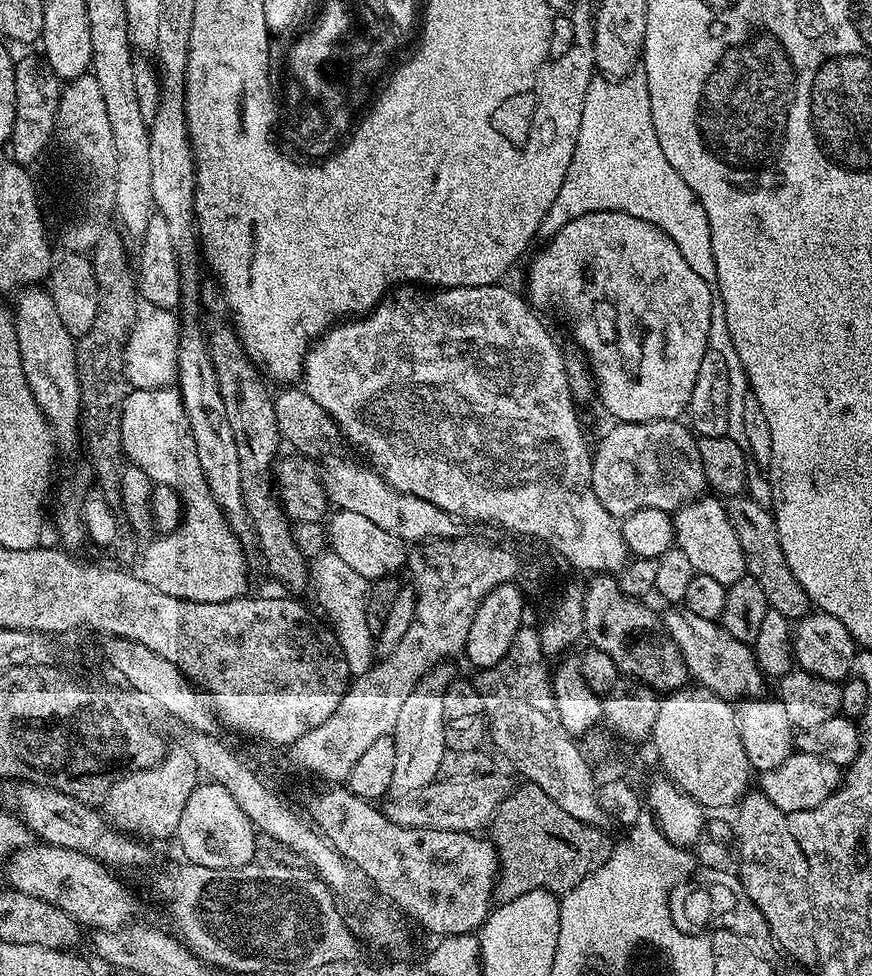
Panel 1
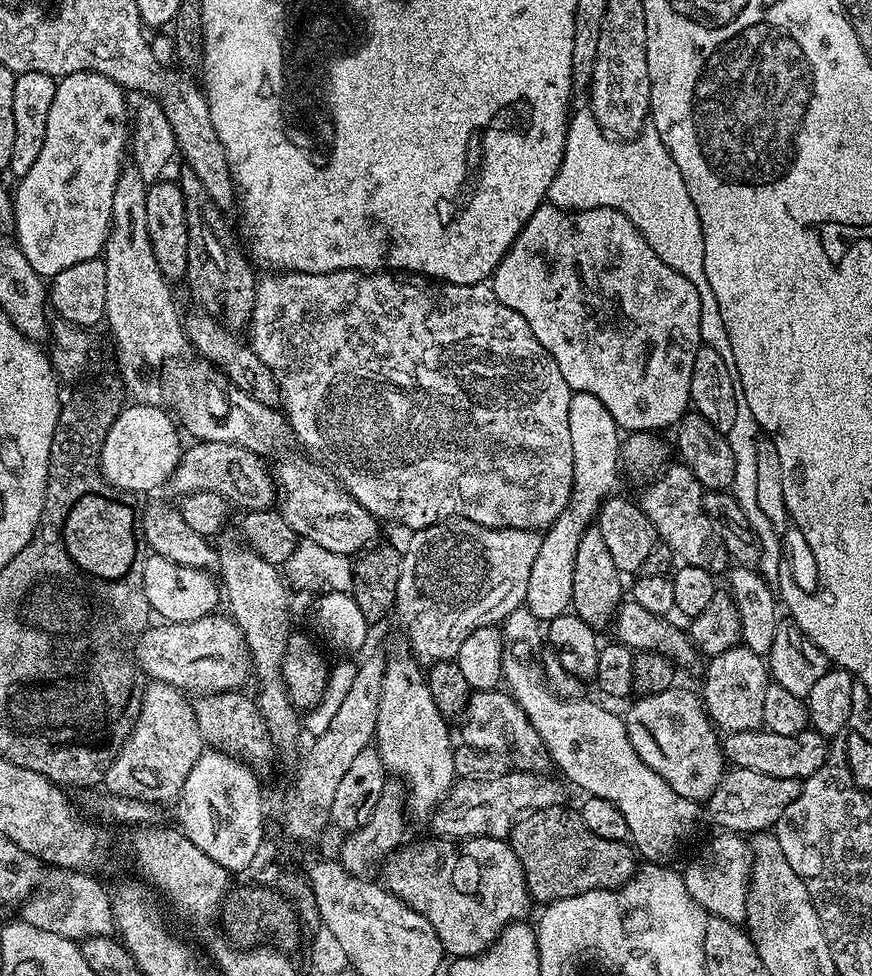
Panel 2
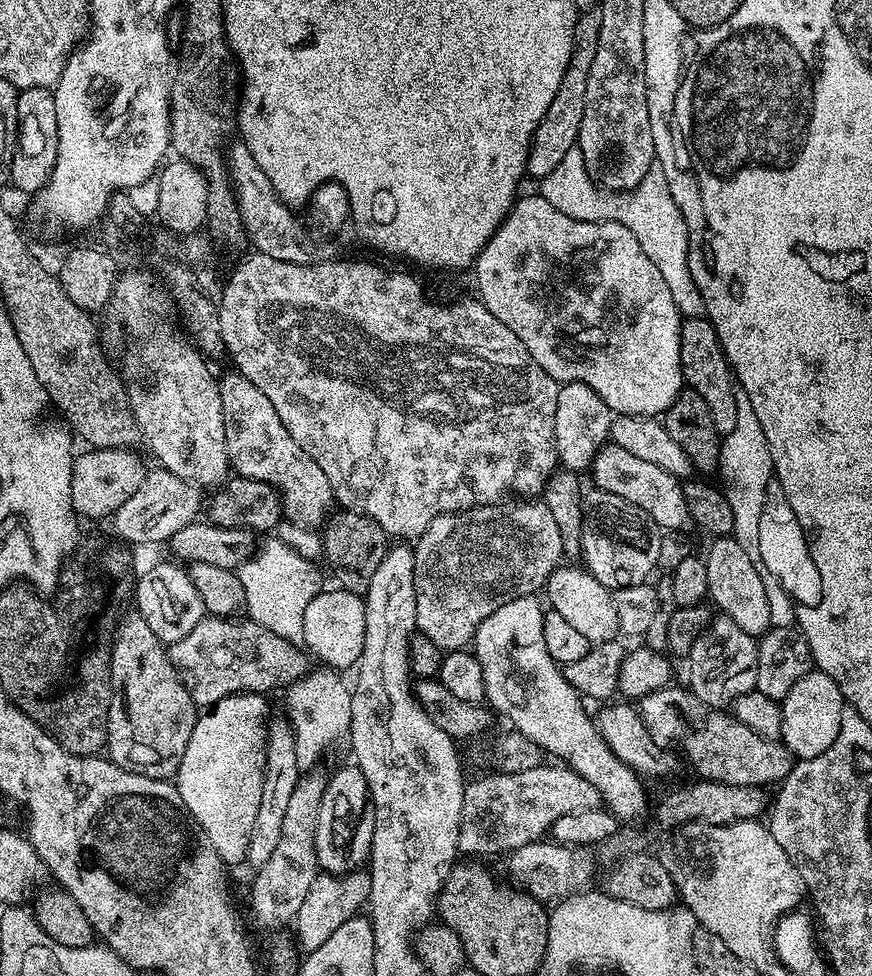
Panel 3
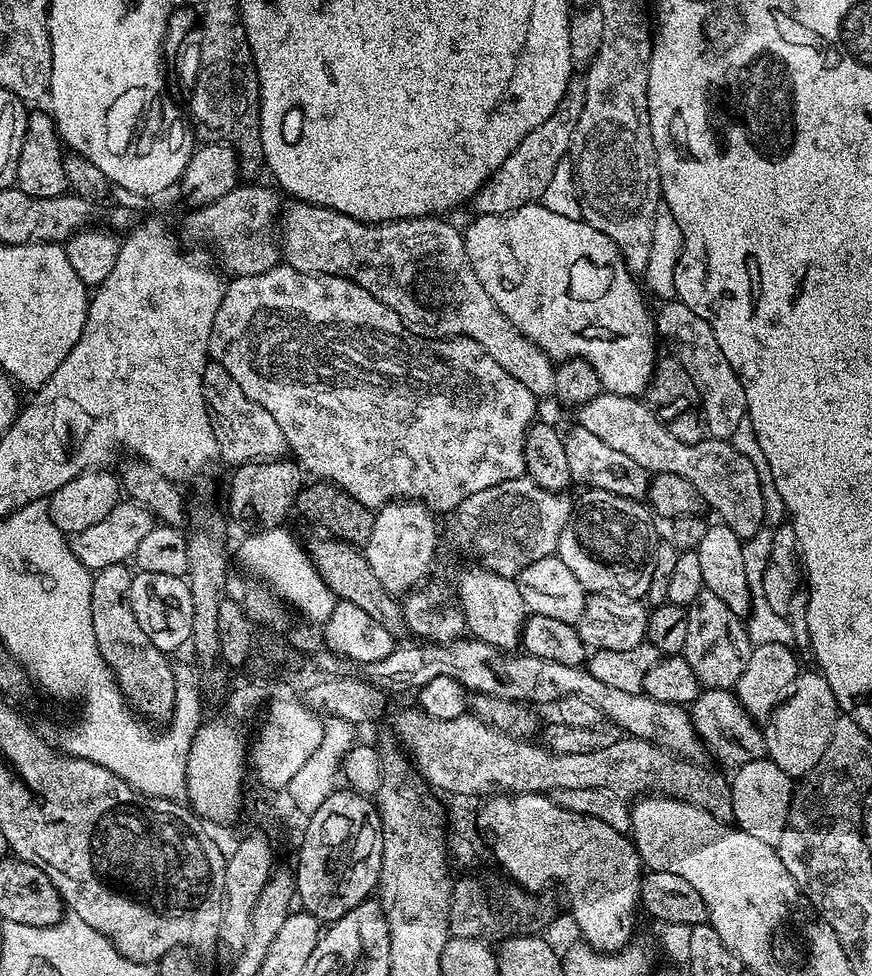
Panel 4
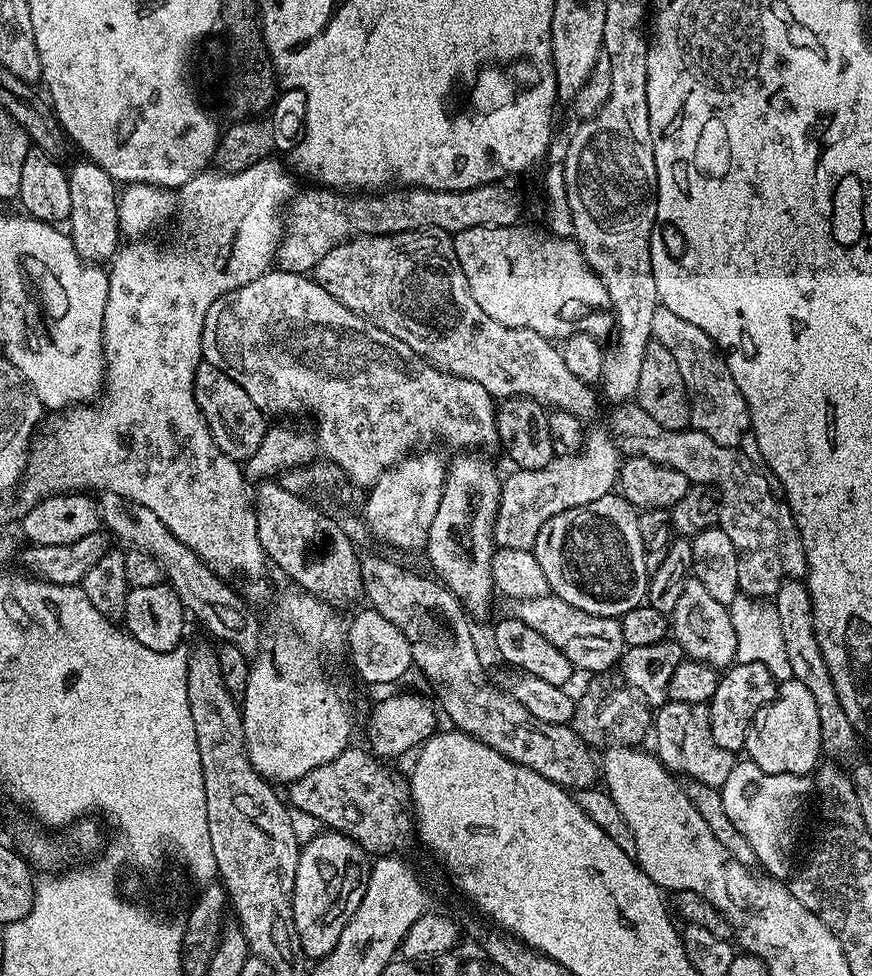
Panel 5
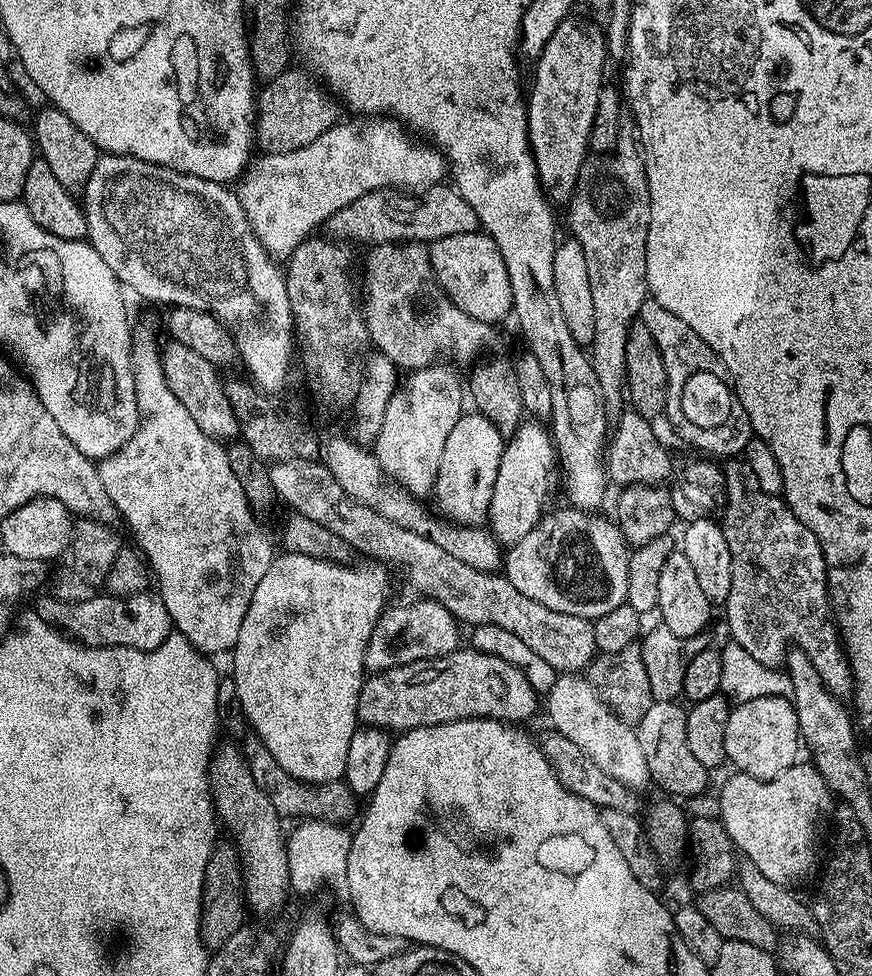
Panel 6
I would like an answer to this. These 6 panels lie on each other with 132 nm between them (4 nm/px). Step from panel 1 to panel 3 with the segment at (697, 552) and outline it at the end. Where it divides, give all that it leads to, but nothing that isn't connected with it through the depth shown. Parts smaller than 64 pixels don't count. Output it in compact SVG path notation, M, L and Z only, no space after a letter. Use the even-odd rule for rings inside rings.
M608 442L600 448L593 458L591 474L593 482L596 483L593 485L599 491L626 498L626 502L638 506L638 510L645 512L661 530L679 532L692 524L690 514L686 510L681 481L662 470L662 466L637 458L635 454L630 454L630 450L622 450L622 446Z

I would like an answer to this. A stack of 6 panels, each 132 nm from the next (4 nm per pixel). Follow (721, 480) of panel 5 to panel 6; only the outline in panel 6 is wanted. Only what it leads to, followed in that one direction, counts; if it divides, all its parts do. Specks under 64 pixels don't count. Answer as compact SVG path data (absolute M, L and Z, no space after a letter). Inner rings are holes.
M729 459L723 469L728 499L722 509L722 527L734 566L734 578L730 578L730 594L726 601L731 643L742 646L742 650L746 650L762 666L774 669L785 663L790 646L801 648L806 658L814 662L818 678L822 678L835 696L851 697L854 692L852 671L840 638L840 629L836 627L832 602L828 599L828 567L818 538L806 530L802 522L798 522L779 495L773 494L758 478L754 478L754 470L750 470L744 459Z

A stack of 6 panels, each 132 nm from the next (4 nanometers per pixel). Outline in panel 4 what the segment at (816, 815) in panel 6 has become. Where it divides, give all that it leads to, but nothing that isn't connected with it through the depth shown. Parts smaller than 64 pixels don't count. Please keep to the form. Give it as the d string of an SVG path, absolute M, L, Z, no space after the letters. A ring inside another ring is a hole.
M765 758L741 764L731 773L730 779L734 802L732 820L735 827L746 834L754 834L754 838L762 838L762 842L773 846L779 845L782 834L786 830L786 822L792 805L793 777L778 770L773 760Z

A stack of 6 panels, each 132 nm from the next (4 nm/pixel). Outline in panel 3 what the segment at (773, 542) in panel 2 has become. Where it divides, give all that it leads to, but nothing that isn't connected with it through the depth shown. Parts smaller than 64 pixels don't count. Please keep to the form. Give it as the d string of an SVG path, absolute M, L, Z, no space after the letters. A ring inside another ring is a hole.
M740 403L734 421L734 430L730 430L730 434L726 434L721 439L718 476L724 479L722 488L730 502L730 510L734 514L732 536L738 542L738 546L746 550L750 562L757 564L758 574L766 586L766 602L770 602L772 598L776 598L776 594L785 592L780 580L774 574L770 574L770 570L760 563L758 548L758 521L762 518L762 502L766 498L766 486L774 479L774 473L770 446L766 442L762 422L758 422L758 414L754 414L754 406L750 403Z

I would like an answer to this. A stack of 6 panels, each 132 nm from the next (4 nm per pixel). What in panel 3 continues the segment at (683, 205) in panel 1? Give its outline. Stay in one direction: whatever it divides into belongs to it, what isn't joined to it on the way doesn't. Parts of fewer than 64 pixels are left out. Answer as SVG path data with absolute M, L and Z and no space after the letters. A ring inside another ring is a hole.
M575 147L565 154L562 162L558 162L558 166L554 166L554 170L550 170L550 174L542 177L539 184L539 195L547 198L550 206L554 206L554 210L566 214L566 218L574 218L582 222L613 220L619 224L625 224L634 234L634 238L638 238L638 246L642 246L646 258L650 258L650 262L654 262L654 266L658 268L662 278L666 280L666 286L670 288L670 295L674 298L681 317L691 318L705 315L700 291L694 286L694 278L690 278L686 222L682 218L682 210L678 210L678 202L674 202L674 194L670 194L670 186L666 182L663 172L659 170L650 171L645 174L637 188L626 192L614 192L601 186L593 177L589 176L588 167L584 165L580 149Z

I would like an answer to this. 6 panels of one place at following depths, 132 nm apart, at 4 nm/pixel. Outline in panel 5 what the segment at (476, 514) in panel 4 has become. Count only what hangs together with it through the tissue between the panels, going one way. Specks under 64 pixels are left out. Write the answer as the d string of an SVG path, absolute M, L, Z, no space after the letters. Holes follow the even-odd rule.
M596 428L592 433L585 435L582 440L582 447L566 456L556 456L550 461L548 466L543 466L538 470L512 470L507 477L503 477L500 485L500 501L498 502L498 514L494 518L493 538L495 543L502 548L526 548L531 549L538 537L538 530L550 518L570 510L574 506L589 504L592 500L597 500L609 495L617 487L620 478L620 465L622 463L622 453L611 433L600 428Z

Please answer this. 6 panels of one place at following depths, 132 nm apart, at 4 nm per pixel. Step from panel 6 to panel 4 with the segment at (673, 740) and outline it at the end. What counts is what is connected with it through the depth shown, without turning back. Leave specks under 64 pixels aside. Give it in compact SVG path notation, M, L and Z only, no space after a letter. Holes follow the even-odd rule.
M704 688L700 697L691 704L690 715L692 724L704 741L705 749L711 755L713 752L725 764L723 765L725 769L735 770L741 764L767 757L763 727L740 705L740 699L735 691L727 688Z

